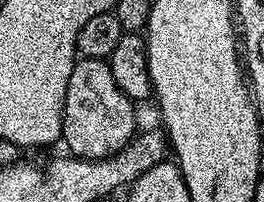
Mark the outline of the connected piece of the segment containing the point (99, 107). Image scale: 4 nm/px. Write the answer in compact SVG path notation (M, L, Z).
M79 58L73 68L73 76L69 76L69 88L65 88L65 104L63 105L62 141L76 158L107 158L116 154L122 146L127 145L137 133L135 127L136 103L117 88L117 80L113 80L110 61L102 58Z

